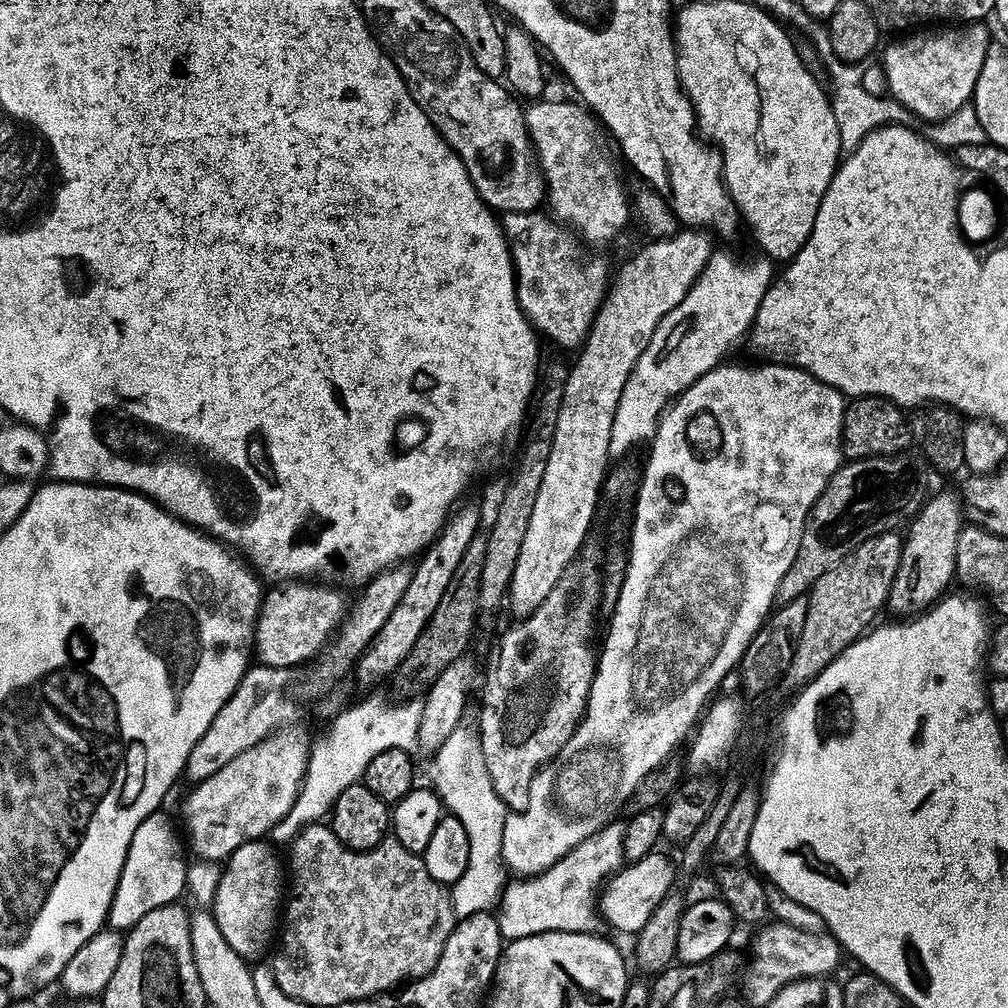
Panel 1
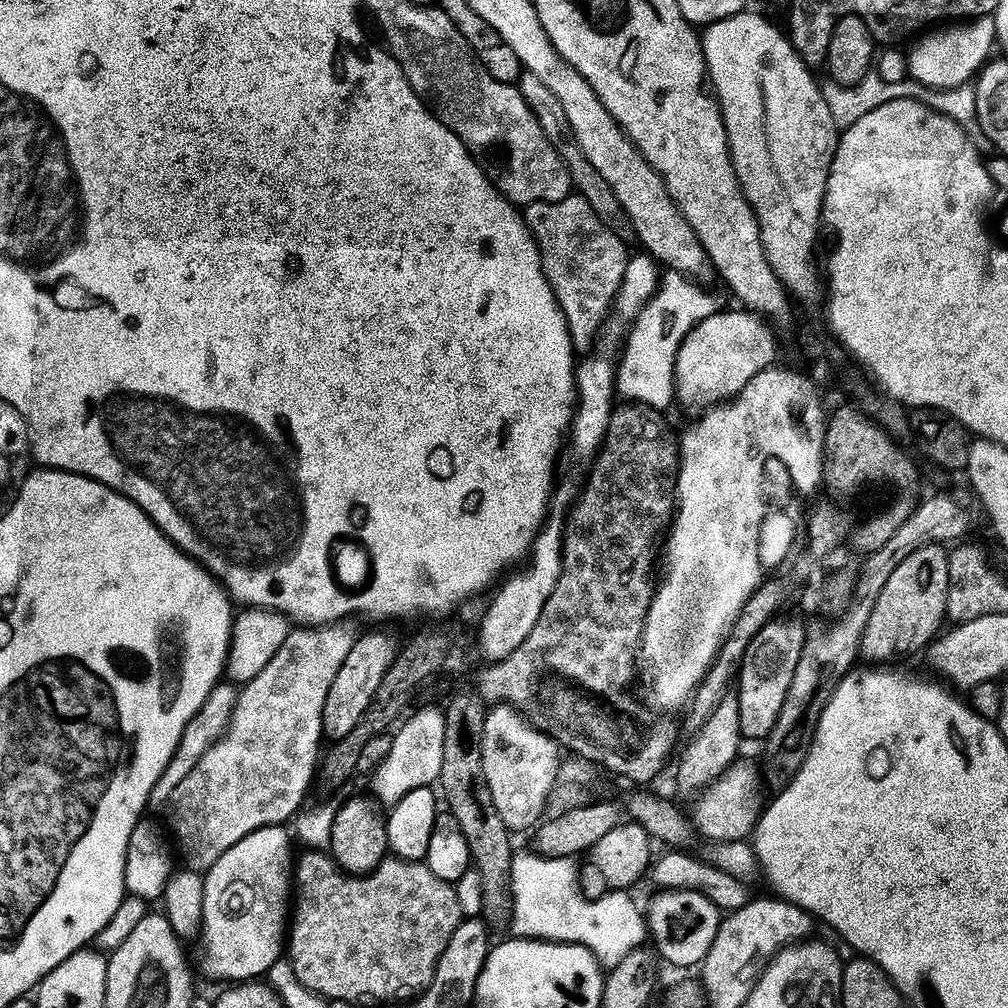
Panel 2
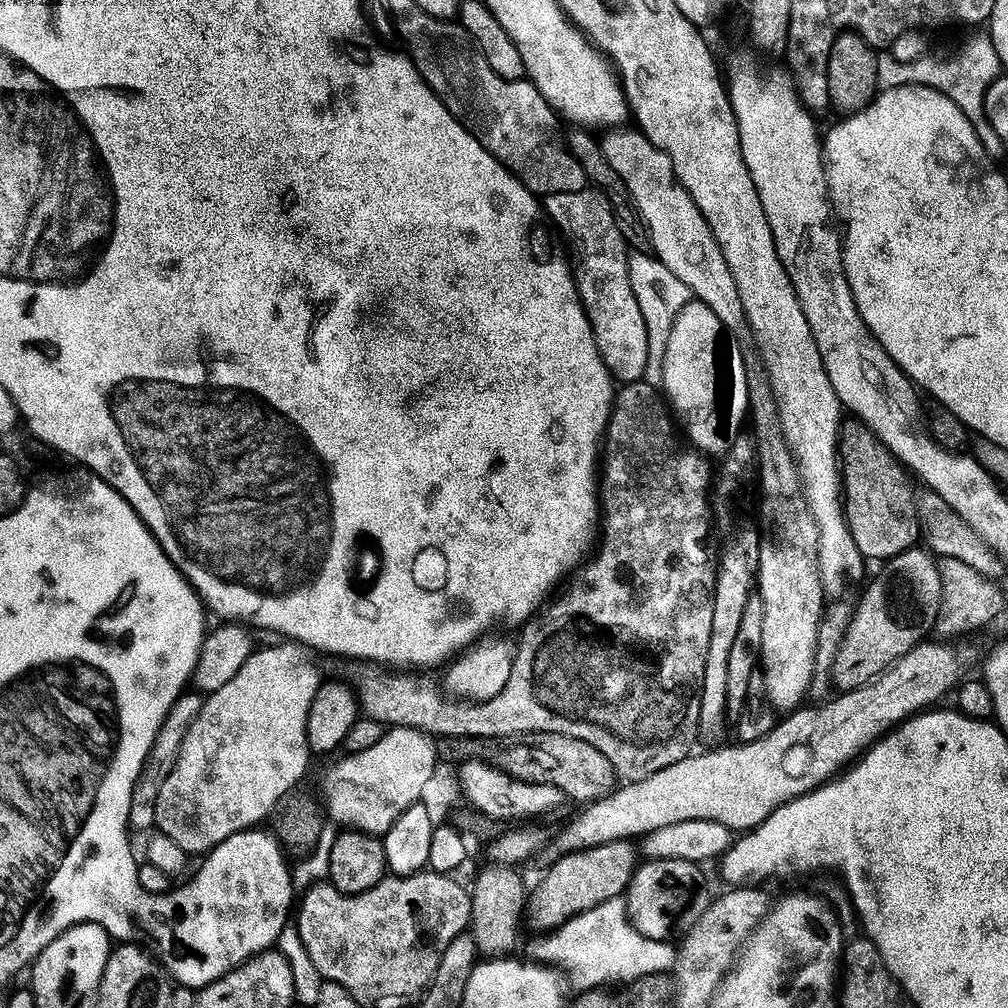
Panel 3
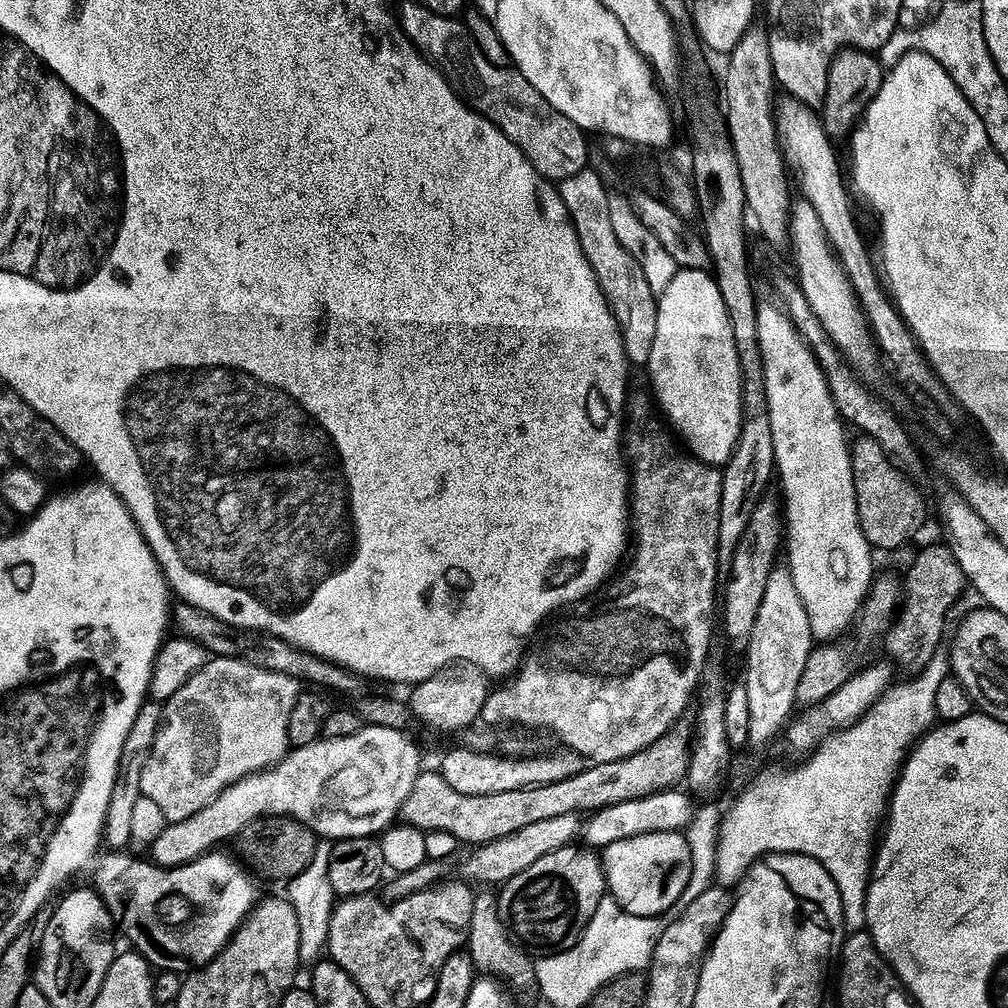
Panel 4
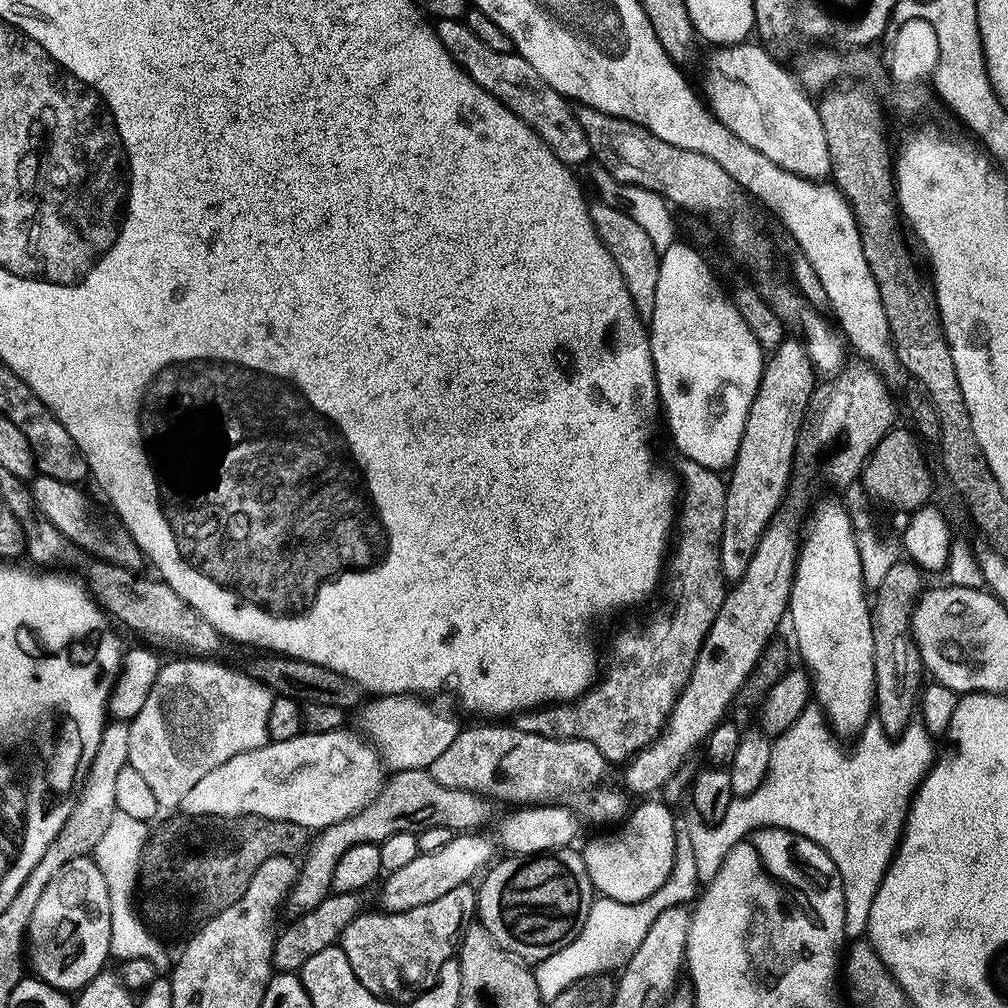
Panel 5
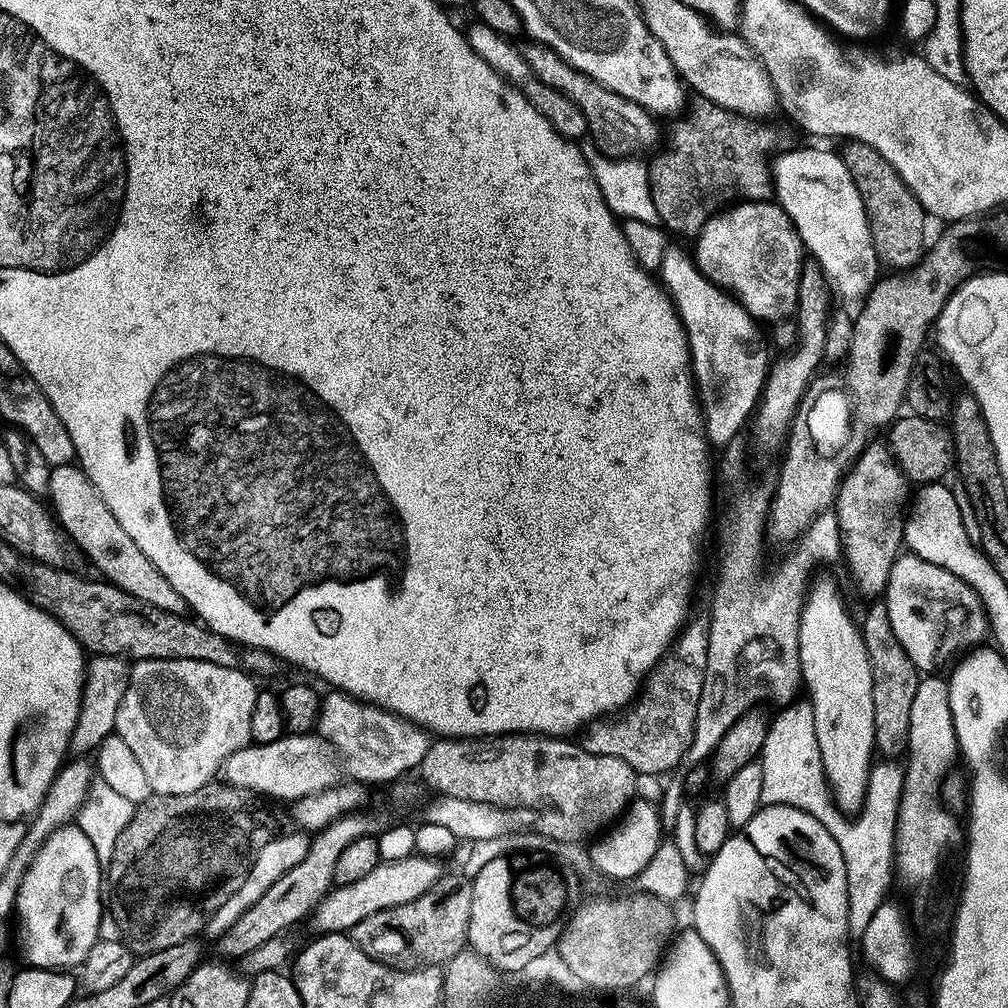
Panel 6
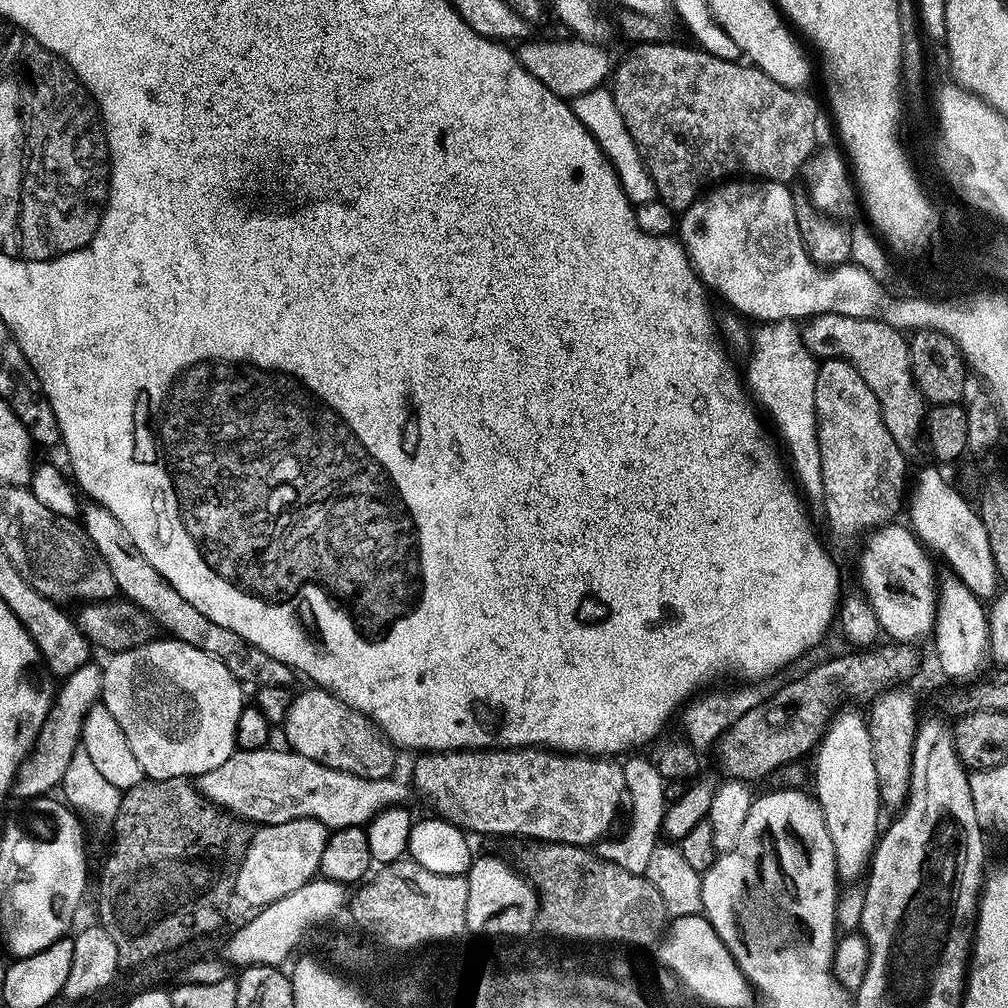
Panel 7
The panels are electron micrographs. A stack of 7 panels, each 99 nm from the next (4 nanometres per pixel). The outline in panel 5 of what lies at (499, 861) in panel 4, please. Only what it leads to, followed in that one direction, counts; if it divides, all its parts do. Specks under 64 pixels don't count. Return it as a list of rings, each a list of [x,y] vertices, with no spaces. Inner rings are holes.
[[[466,832],[455,835],[438,851],[420,852],[408,865],[391,871],[381,883],[381,909],[385,913],[405,912],[434,901],[459,885],[469,883],[472,876],[491,861],[492,854],[489,844],[482,837],[474,835],[478,834]]]

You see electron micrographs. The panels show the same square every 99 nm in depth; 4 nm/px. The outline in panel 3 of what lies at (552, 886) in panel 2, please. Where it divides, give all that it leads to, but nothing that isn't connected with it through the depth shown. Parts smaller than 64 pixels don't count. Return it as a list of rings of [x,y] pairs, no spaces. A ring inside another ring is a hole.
[[[620,898],[602,902],[570,918],[559,928],[537,936],[540,937],[528,944],[528,952],[532,955],[529,957],[533,961],[555,966],[582,988],[580,990],[600,990],[612,986],[608,984],[615,980],[631,982],[637,976],[664,974],[674,963],[674,948],[671,948],[671,943],[639,933],[631,924],[625,901]]]

